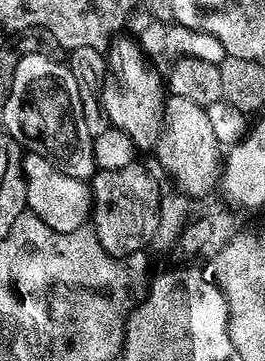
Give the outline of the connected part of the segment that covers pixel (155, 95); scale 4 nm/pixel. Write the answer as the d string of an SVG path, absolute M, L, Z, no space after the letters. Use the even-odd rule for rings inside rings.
M116 38L109 49L109 67L114 78L116 75L120 85L127 91L104 90L101 96L103 114L106 122L114 130L123 132L134 146L136 143L139 147L150 148L159 139L159 126L163 123L165 91L160 80L158 83L156 77L152 75L152 68L141 52L138 42L134 38L123 38Z

